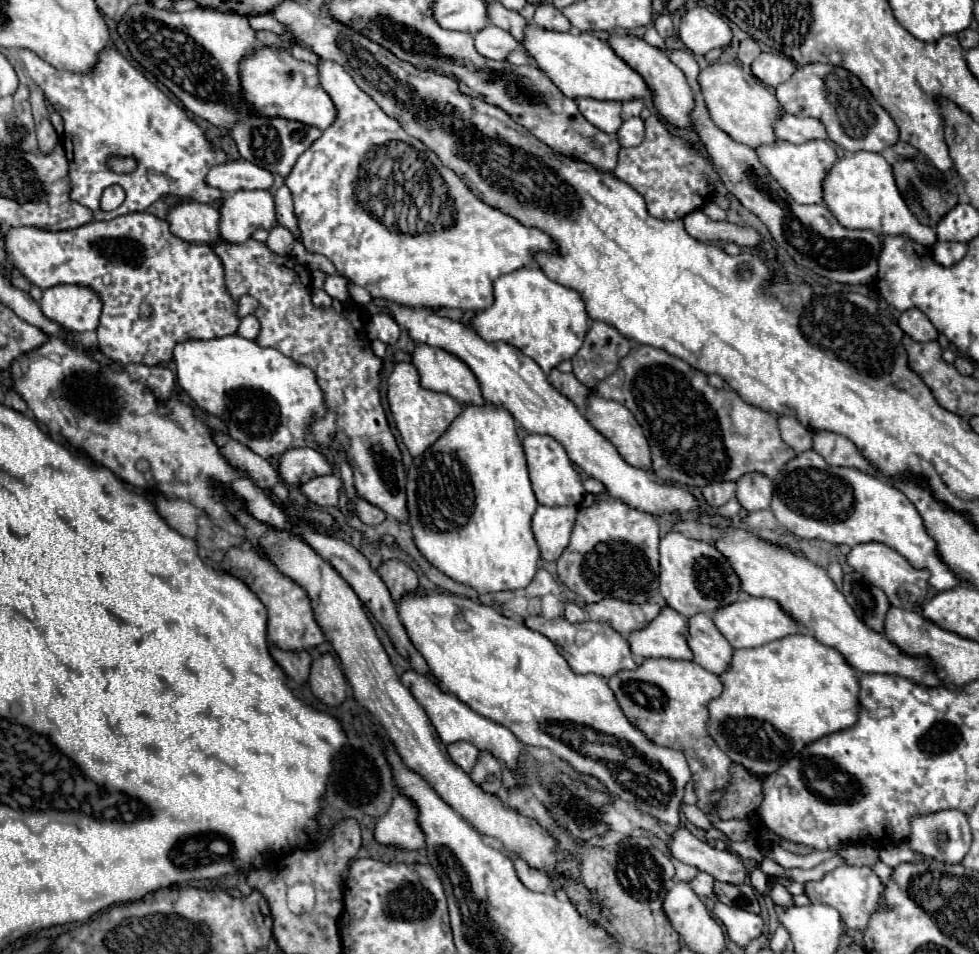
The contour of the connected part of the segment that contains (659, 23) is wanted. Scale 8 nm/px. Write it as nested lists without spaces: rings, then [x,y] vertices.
[[[659,14],[653,24],[655,24],[655,30],[659,32],[661,38],[667,38],[673,34],[673,22],[671,22],[669,14]]]

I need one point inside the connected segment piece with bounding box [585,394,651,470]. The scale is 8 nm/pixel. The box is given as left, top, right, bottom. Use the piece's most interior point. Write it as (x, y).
(613, 420)

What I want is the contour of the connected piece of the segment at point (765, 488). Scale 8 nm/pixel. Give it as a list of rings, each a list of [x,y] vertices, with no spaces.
[[[745,474],[737,480],[737,502],[747,510],[767,510],[773,496],[773,482],[765,474]]]

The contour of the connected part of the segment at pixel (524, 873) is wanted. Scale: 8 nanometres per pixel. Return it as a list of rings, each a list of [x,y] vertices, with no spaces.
[[[515,860],[515,870],[519,880],[533,892],[547,892],[549,890],[549,876],[533,866],[529,866],[525,860]]]

